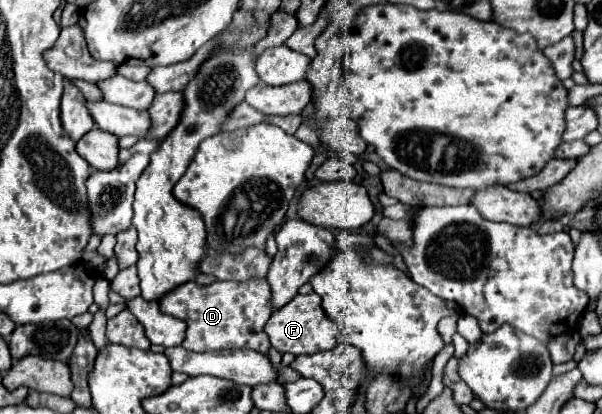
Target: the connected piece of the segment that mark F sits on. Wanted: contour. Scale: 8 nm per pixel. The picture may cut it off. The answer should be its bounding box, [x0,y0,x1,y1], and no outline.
[265,293,341,355]

